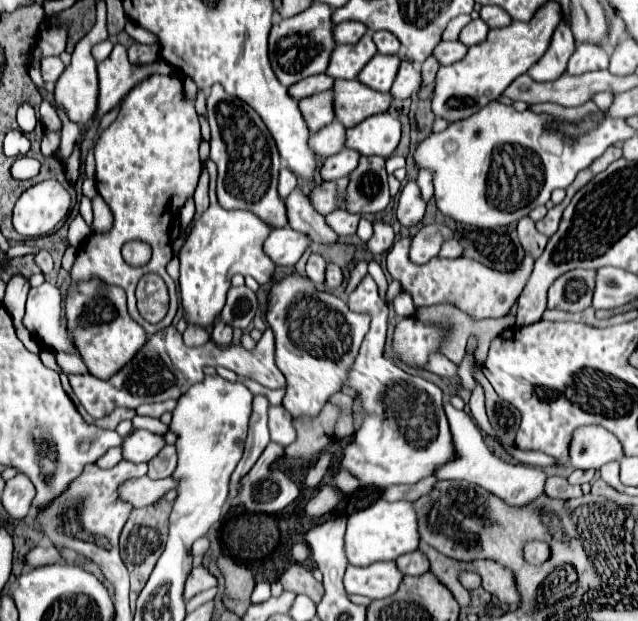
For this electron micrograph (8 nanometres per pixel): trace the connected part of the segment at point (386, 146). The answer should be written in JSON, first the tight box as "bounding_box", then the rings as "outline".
{"bounding_box":[347,114,401,158],"outline":[[[391,114],[369,116],[355,128],[347,130],[347,148],[361,152],[363,156],[389,158],[401,138],[401,122]]]}

